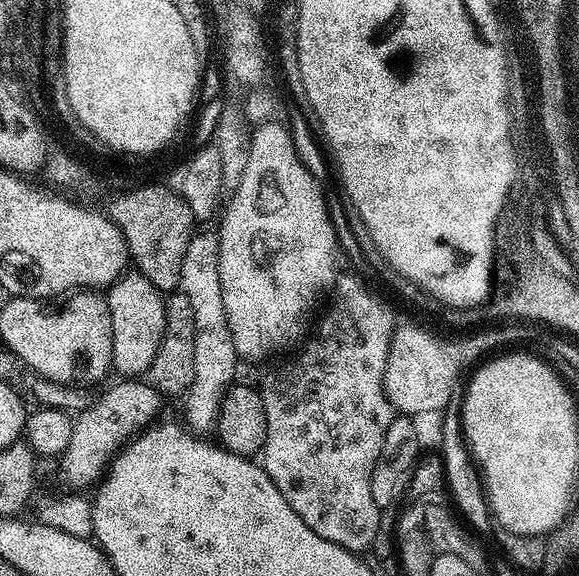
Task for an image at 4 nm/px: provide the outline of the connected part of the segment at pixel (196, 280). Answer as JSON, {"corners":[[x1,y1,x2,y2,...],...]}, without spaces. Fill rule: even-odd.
{"corners":[[211,233,211,235,199,234,194,234,191,238,191,244,183,258,181,281,178,286,181,294,189,297,189,306,193,308,193,329,195,330,195,336,193,337,193,381,191,382,191,388,187,390,185,396,187,408,184,409,183,415,187,418,188,424,186,423,186,426,195,433,203,433,199,431,207,431,210,427,212,430,216,426,223,394,227,392,228,387,236,382,235,363,237,364,233,337,229,333,229,321,225,317,225,301,221,301,219,237,215,233]]}

